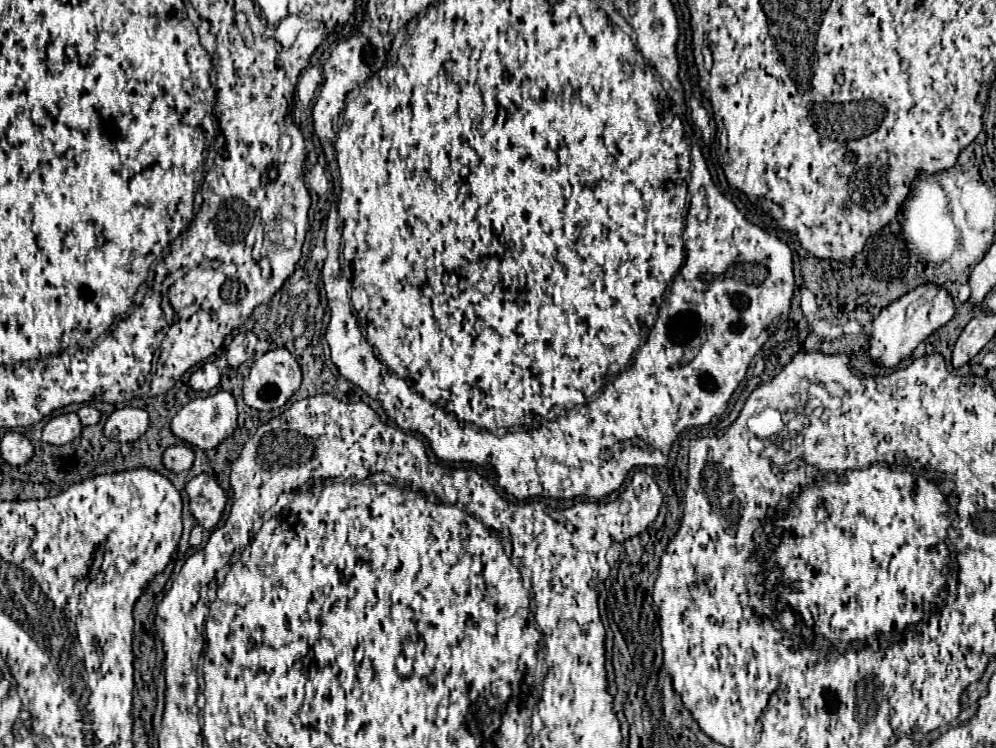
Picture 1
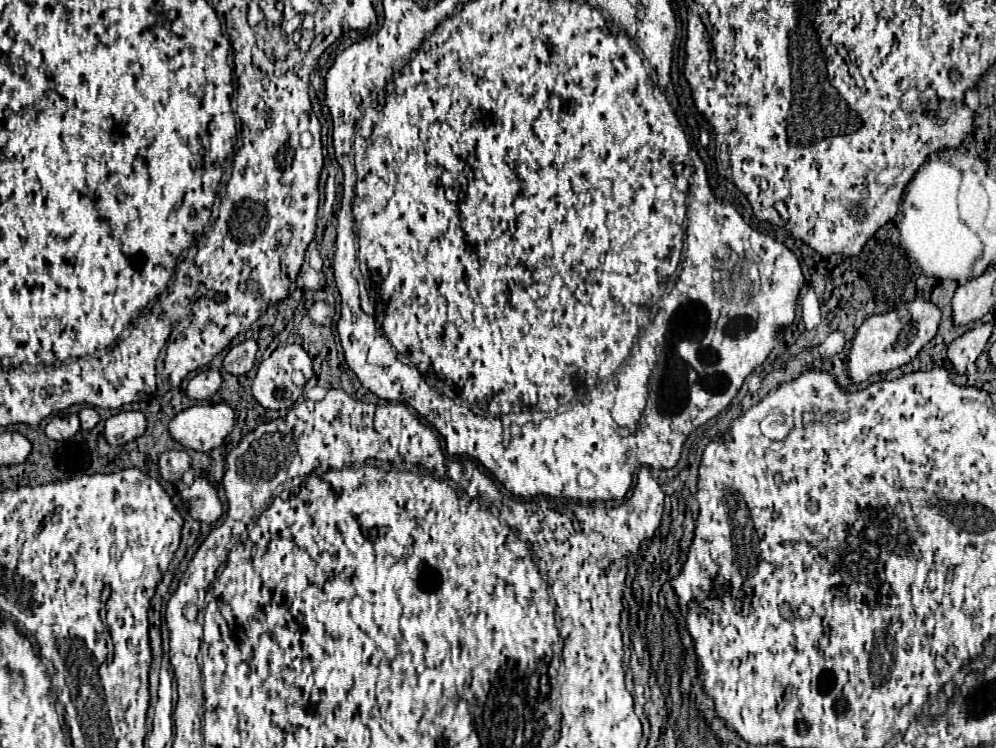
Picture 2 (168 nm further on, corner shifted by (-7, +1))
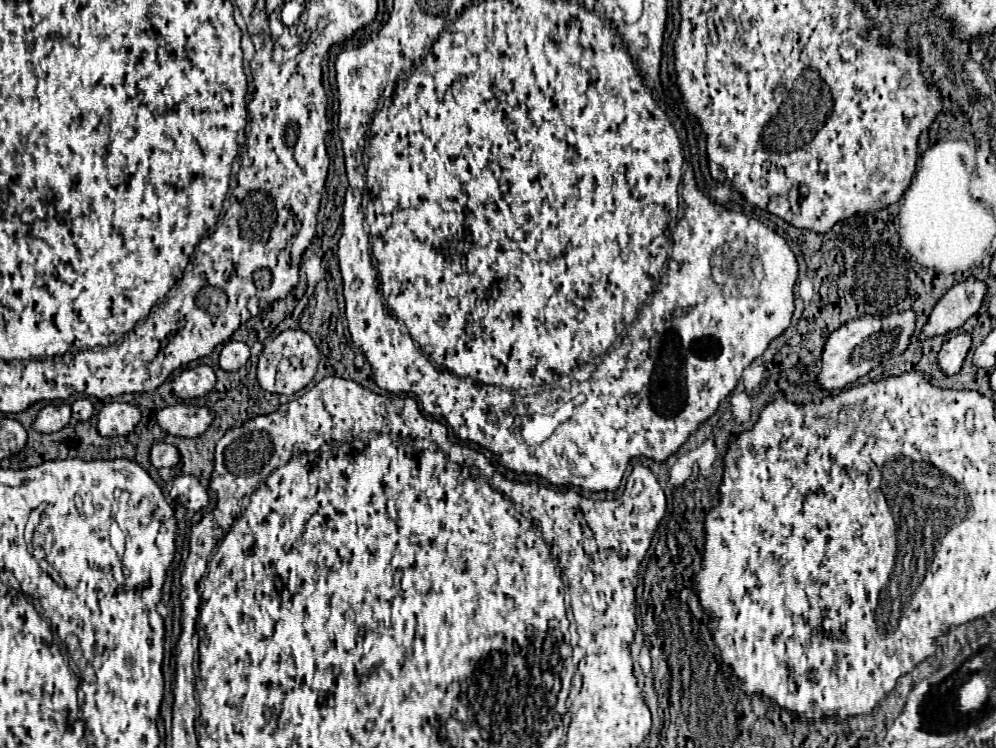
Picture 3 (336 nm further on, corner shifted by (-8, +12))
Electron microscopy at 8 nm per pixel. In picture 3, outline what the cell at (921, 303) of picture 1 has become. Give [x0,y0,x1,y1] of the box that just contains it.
[816,312,914,390]

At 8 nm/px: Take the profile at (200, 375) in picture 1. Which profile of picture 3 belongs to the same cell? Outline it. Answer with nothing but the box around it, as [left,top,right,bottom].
[172,364,216,400]

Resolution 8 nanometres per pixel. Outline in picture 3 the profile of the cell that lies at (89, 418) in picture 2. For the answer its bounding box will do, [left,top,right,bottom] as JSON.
[72,398,94,420]

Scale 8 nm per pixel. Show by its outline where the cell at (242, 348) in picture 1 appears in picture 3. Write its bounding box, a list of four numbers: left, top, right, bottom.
[218,342,250,370]

